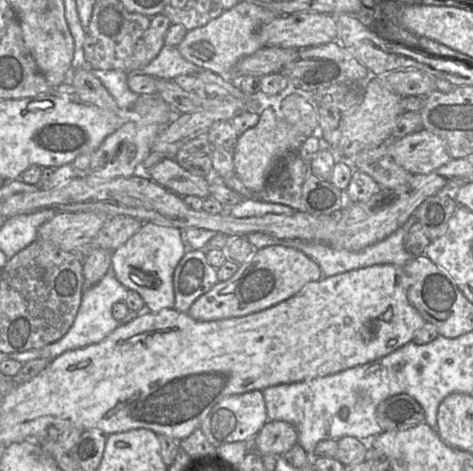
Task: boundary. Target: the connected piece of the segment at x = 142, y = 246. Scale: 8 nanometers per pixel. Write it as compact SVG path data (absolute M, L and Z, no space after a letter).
M146 222L126 243L112 252L111 266L123 286L136 291L151 312L159 312L174 307L173 274L186 252L180 229Z

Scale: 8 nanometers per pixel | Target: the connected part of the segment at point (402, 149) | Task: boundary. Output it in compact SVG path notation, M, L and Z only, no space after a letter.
M421 129L387 143L390 157L412 175L429 174L451 160L444 141Z

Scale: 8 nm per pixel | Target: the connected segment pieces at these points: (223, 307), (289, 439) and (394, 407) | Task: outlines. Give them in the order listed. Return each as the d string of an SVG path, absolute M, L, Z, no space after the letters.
M268 246L252 253L247 262L239 265L238 270L226 281L218 282L210 291L200 296L191 305L187 314L198 321L215 321L243 317L270 308L297 294L307 283L323 277L319 265L299 250L284 246Z
M268 420L256 435L255 450L261 455L283 455L298 443L297 429L289 422Z
M405 393L383 400L377 406L376 416L383 431L407 429L425 422L422 406Z

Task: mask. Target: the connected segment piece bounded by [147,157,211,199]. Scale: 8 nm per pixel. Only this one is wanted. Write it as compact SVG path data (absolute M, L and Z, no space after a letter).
M164 157L147 171L150 179L181 197L197 196L206 199L210 196L210 178L193 175L174 158Z

